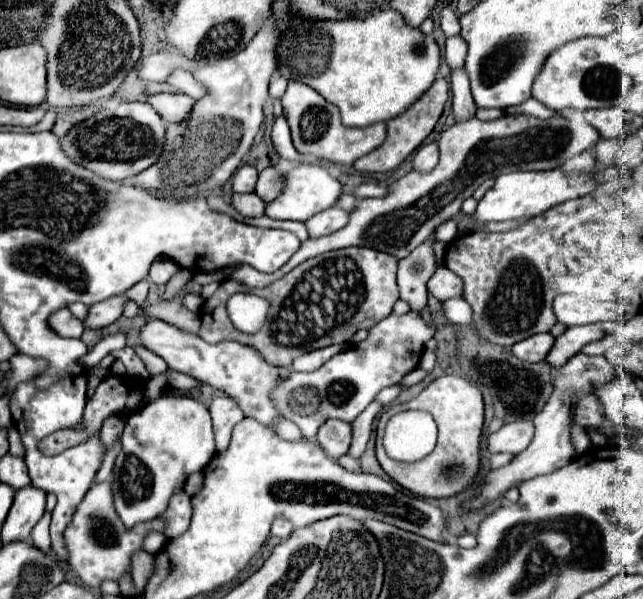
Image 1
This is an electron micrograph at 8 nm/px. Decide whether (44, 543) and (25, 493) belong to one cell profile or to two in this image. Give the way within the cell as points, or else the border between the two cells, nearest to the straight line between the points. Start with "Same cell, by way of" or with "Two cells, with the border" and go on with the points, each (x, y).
Two cells, with the border (30, 541), (32, 529), (36, 526), (36, 523), (39, 523), (39, 520), (42, 518), (42, 515), (45, 513), (45, 510)

